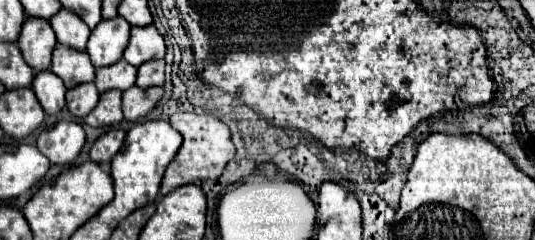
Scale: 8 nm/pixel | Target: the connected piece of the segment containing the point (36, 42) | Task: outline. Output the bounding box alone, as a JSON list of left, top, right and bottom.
[17,18,57,72]

